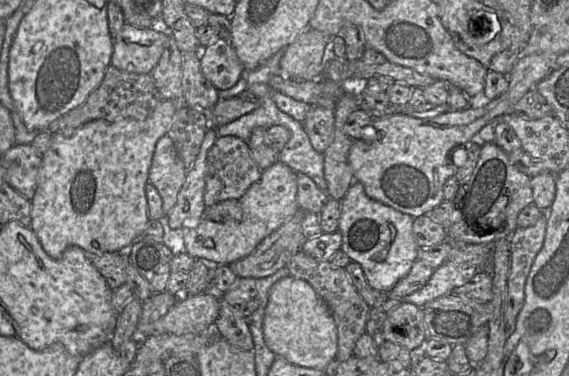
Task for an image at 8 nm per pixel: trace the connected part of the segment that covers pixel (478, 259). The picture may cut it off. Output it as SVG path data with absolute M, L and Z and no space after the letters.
M451 242L451 251L447 260L434 270L426 285L405 296L402 302L421 308L427 302L463 286L479 272L492 275L493 244Z

